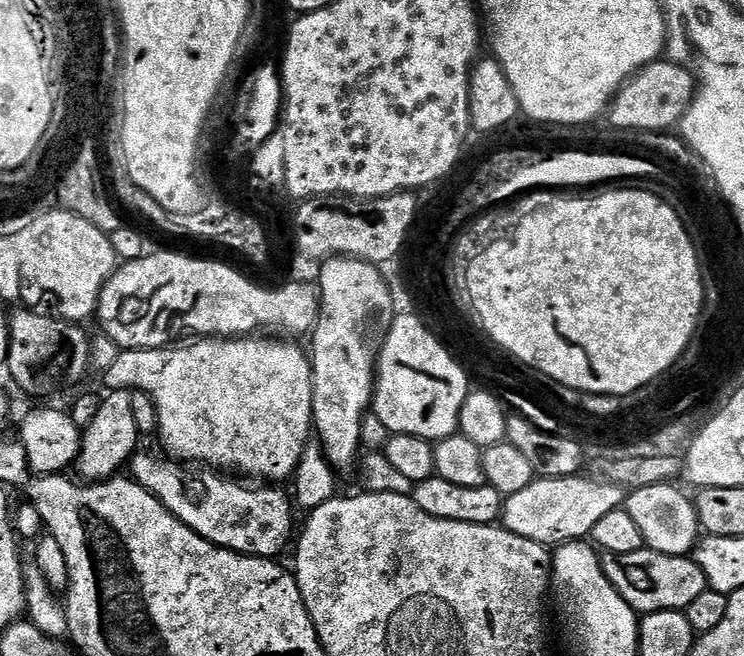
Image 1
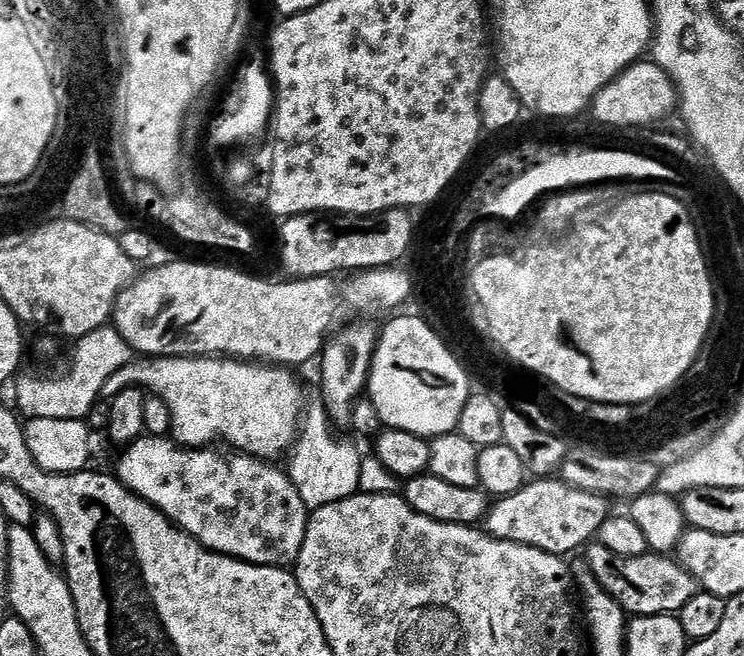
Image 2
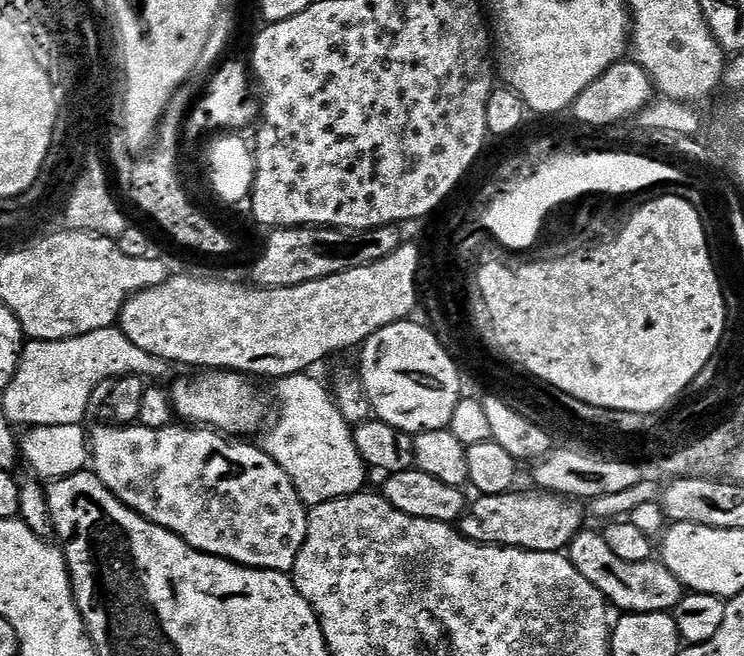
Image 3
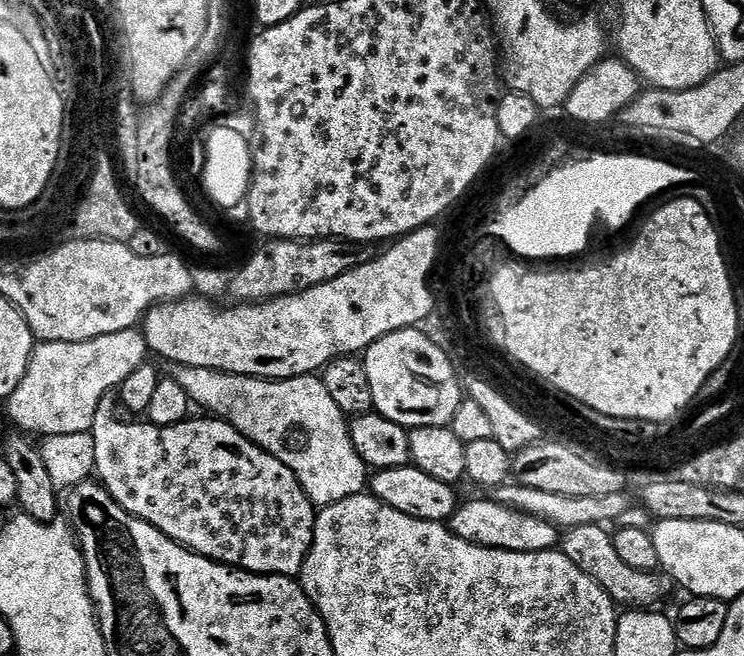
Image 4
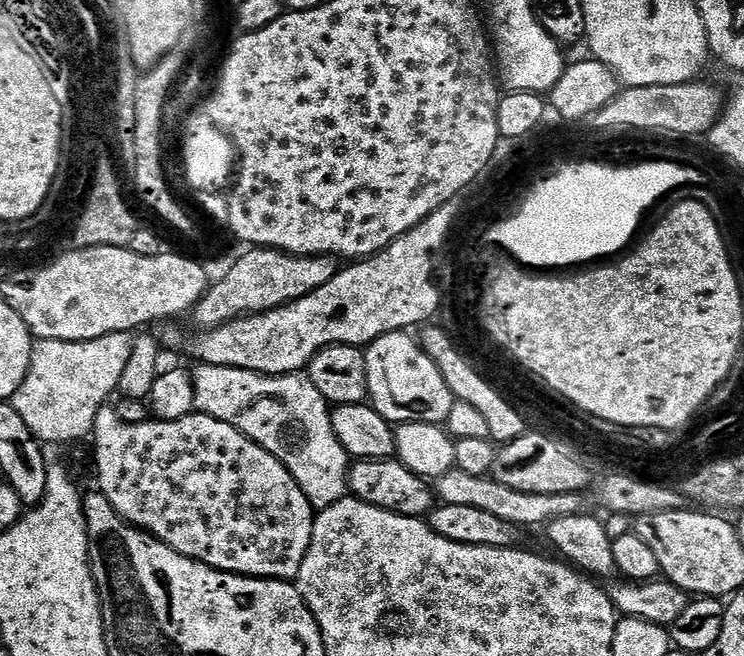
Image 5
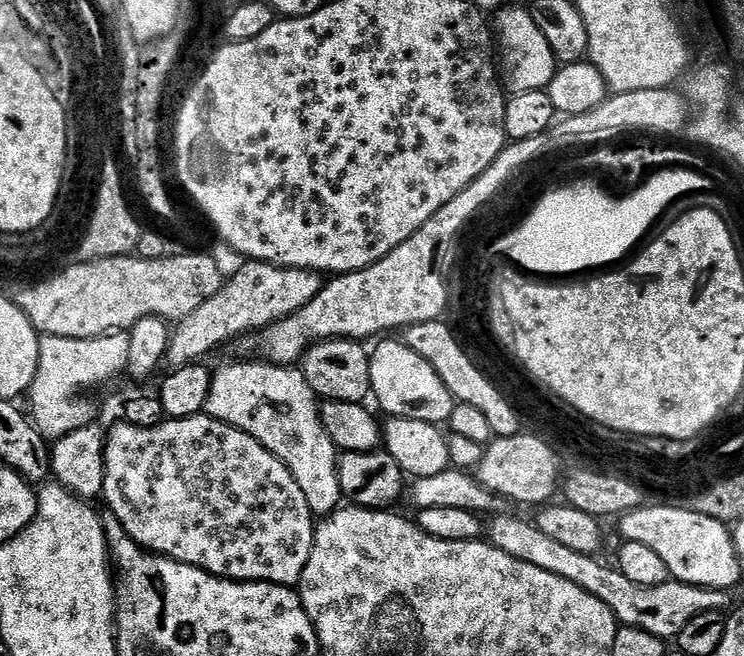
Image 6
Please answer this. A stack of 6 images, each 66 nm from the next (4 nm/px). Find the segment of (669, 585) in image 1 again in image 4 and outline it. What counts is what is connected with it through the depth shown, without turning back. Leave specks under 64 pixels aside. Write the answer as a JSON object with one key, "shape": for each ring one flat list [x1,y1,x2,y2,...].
{"shape":[[578,526,577,528,567,529,562,536,562,550,582,574,590,574,606,594,617,605,631,606,636,610,644,610,660,596,660,580,656,572,643,572,634,570,634,566,626,566,622,558,618,558,618,550,614,550,612,532,604,526]]}

